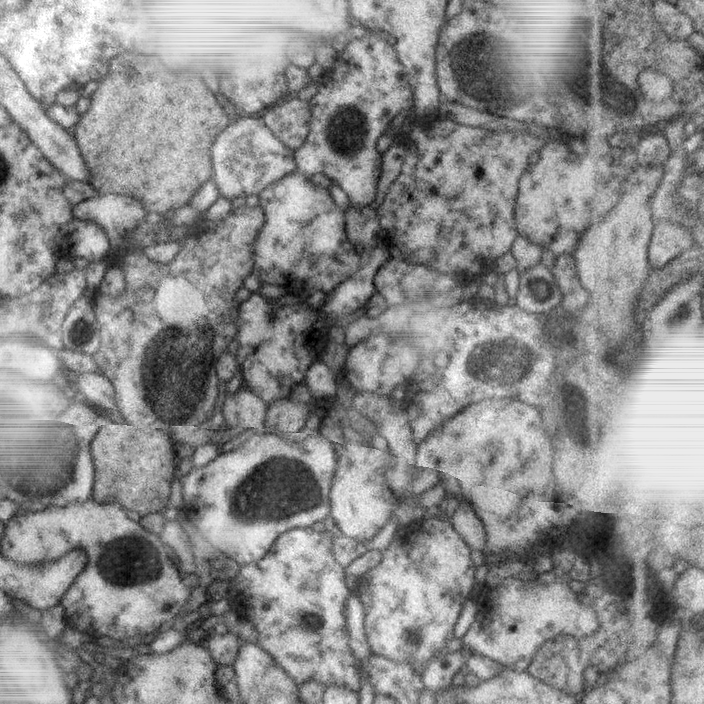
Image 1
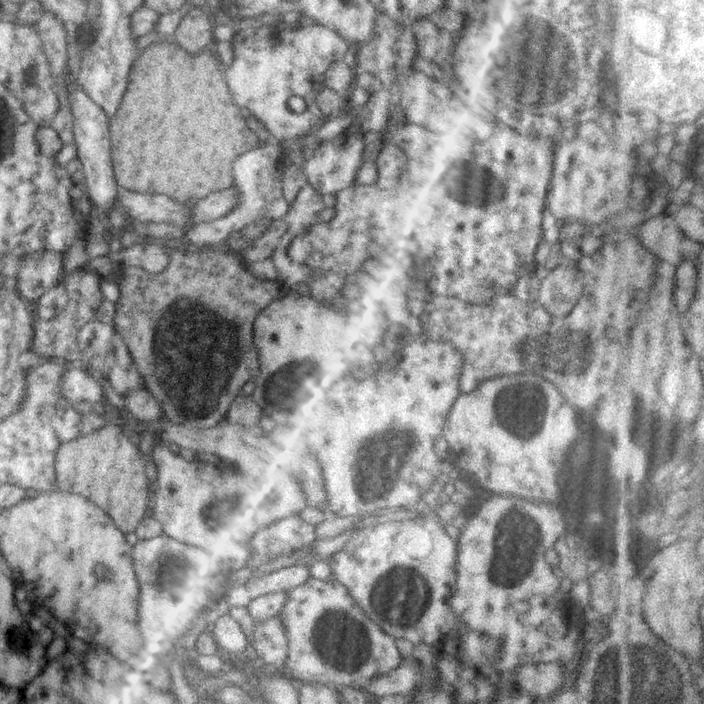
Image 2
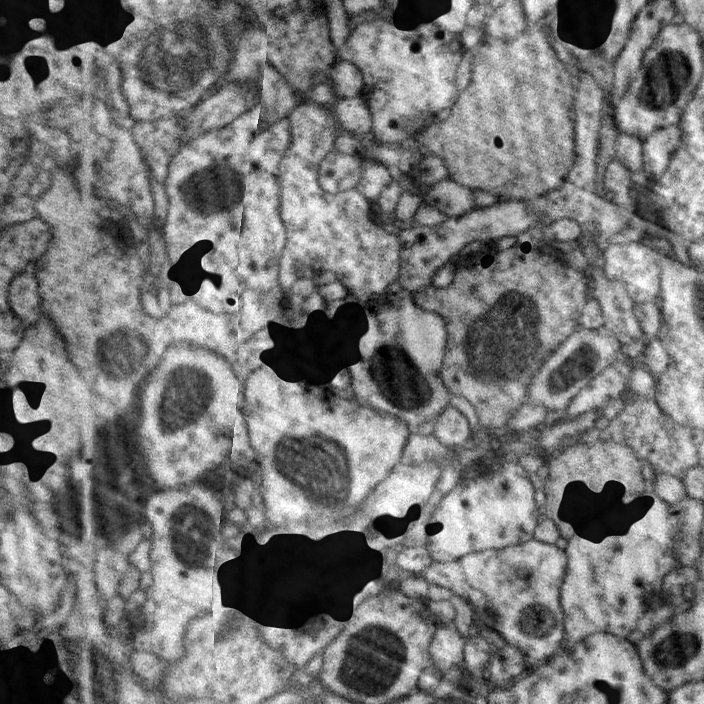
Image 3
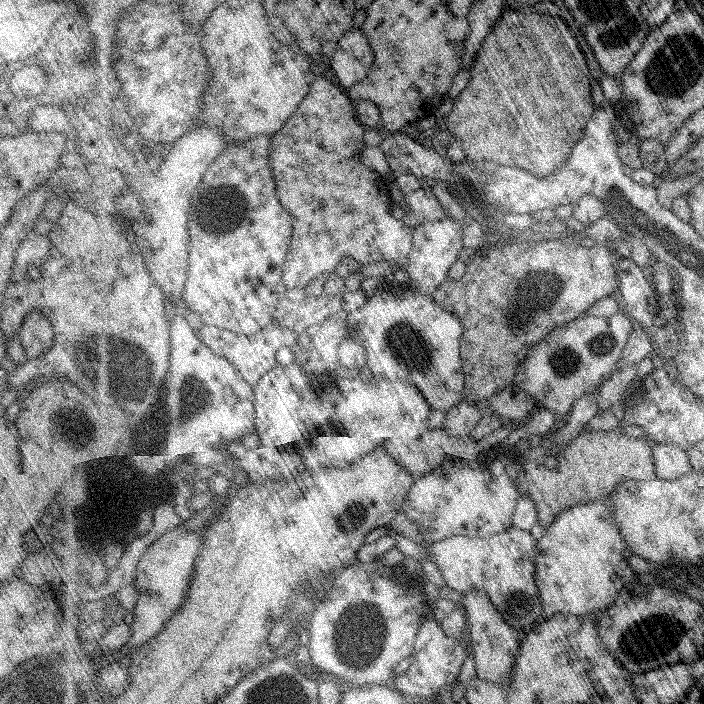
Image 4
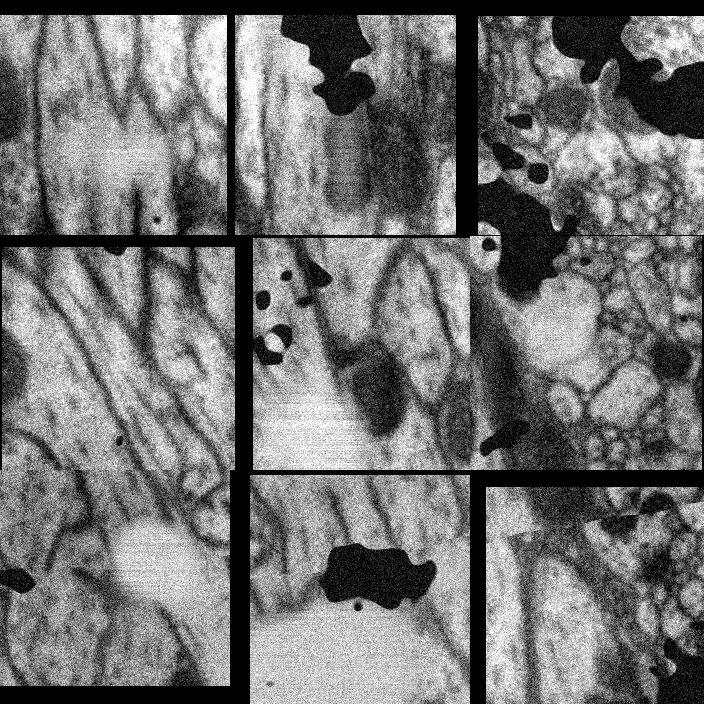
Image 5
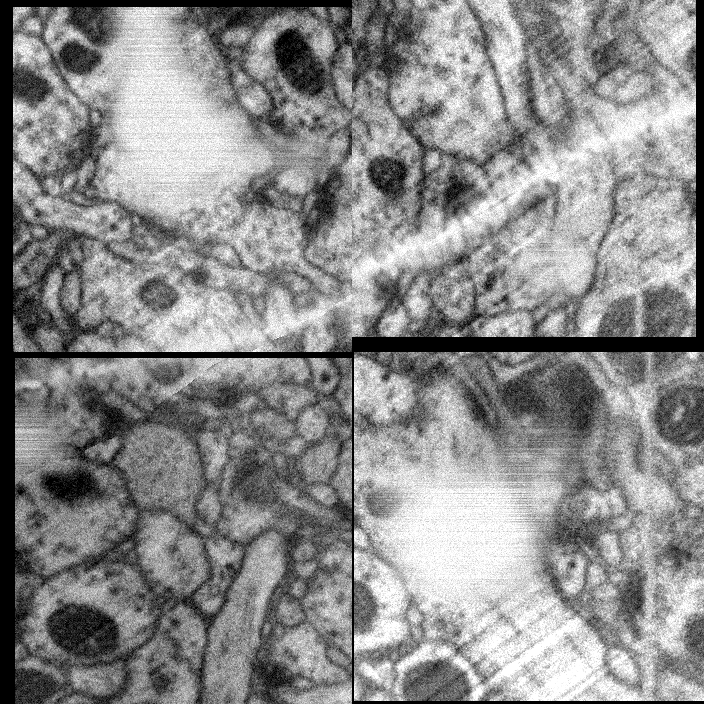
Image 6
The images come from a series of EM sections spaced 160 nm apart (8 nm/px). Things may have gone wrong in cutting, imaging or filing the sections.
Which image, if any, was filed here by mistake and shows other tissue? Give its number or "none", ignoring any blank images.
5

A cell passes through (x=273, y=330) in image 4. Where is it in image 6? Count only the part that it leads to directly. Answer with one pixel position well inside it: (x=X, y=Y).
(x=506, y=332)

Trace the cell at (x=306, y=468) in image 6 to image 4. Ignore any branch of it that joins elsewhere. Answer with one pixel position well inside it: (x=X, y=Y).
(x=420, y=455)

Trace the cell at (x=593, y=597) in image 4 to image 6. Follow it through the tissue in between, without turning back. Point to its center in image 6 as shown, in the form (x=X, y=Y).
(x=171, y=554)

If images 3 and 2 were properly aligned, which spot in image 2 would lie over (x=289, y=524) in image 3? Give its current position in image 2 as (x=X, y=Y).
(x=420, y=497)

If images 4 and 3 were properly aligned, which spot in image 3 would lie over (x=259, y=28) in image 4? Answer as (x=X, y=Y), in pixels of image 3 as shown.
(x=242, y=13)

